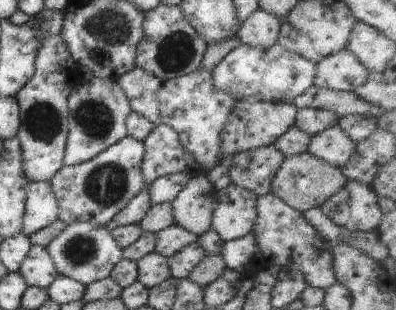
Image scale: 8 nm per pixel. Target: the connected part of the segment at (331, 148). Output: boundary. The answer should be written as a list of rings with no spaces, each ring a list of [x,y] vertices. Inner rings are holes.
[[[333,126],[310,137],[307,153],[341,169],[350,160],[355,148],[354,142],[343,130]]]

